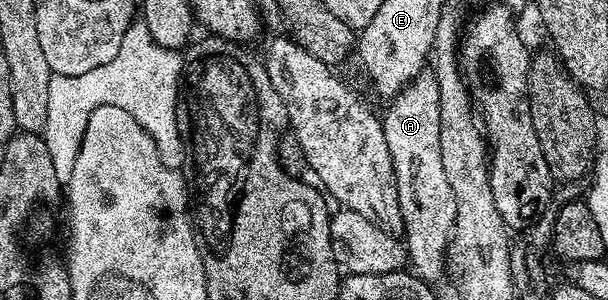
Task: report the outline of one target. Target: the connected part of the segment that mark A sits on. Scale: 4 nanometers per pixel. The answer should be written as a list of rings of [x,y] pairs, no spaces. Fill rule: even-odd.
[[[423,71],[400,93],[391,98],[389,107],[382,113],[382,124],[386,135],[386,147],[390,147],[390,159],[392,170],[396,176],[396,190],[398,191],[398,203],[404,220],[402,240],[408,250],[408,261],[414,270],[415,276],[422,281],[436,283],[440,276],[446,273],[446,254],[448,240],[454,231],[454,219],[456,218],[456,204],[454,203],[454,191],[450,191],[450,182],[446,179],[446,170],[442,168],[442,147],[440,146],[440,96],[438,95],[438,79],[435,73]]]

